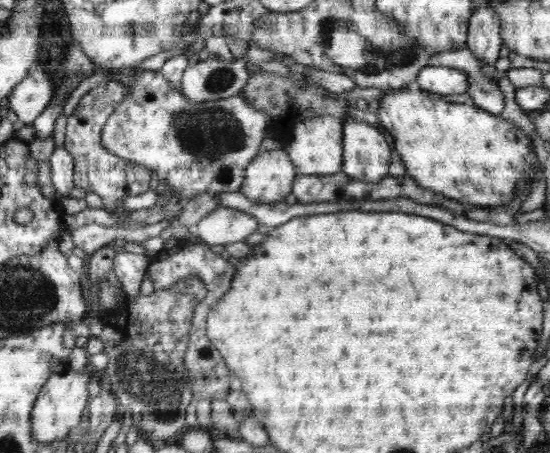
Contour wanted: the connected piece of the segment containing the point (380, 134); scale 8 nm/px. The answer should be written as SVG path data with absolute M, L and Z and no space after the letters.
M349 118L343 129L342 171L361 182L373 183L389 176L393 146L384 130Z

